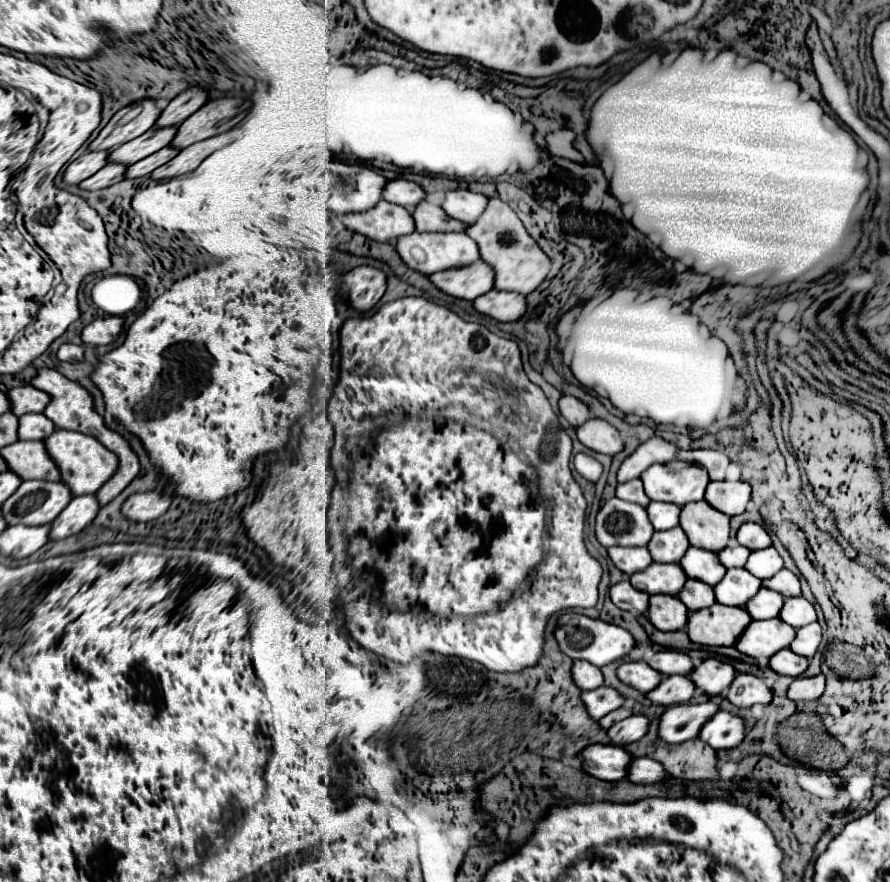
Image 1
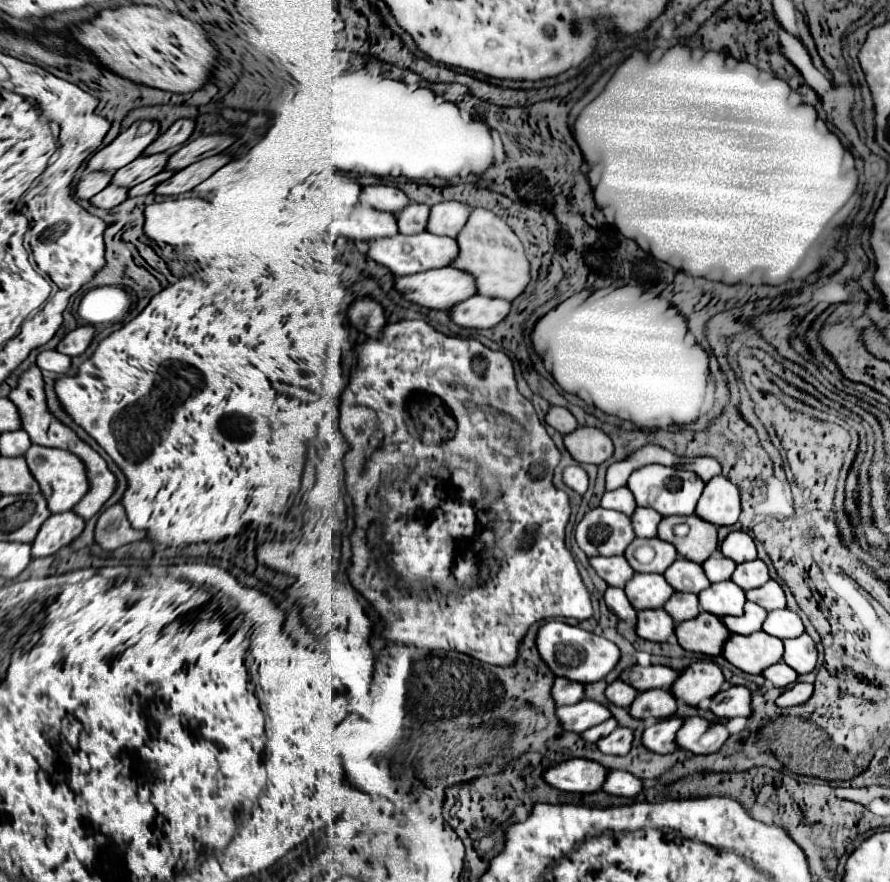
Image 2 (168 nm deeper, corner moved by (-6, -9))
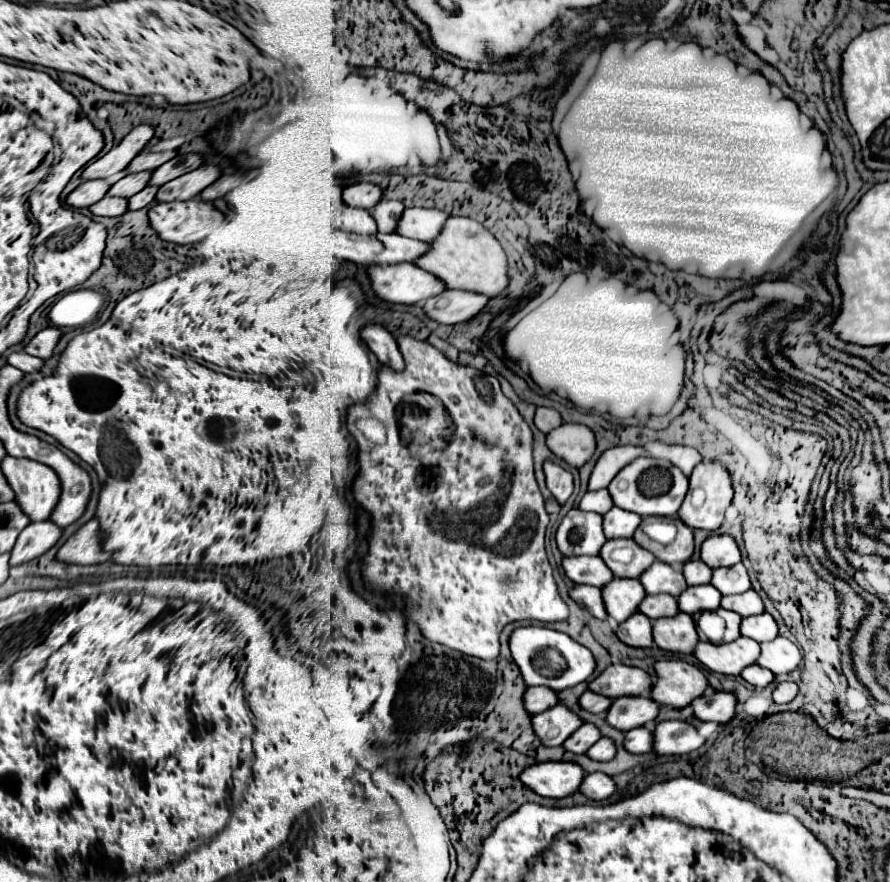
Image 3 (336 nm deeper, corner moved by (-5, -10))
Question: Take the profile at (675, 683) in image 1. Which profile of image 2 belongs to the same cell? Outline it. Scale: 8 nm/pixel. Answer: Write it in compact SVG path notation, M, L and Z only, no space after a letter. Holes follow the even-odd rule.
M664 688L640 692L634 704L628 706L628 712L632 718L638 720L648 720L648 718L662 720L676 712L676 698L670 694L670 690Z

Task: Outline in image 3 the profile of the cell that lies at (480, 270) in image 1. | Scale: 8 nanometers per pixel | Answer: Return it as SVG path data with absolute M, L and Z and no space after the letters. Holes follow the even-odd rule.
M377 265L369 267L373 291L389 303L413 305L437 297L445 283L417 265Z

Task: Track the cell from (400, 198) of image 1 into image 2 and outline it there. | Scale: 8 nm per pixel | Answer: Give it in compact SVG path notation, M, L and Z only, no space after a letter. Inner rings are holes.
M372 184L372 186L364 186L362 188L360 202L370 206L370 208L376 208L376 210L396 214L396 212L400 212L408 204L408 198L406 198L404 192L400 192L394 186Z

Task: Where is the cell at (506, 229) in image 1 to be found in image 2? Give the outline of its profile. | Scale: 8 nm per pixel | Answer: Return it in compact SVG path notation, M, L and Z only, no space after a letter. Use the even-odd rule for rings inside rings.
M474 208L456 240L458 240L458 260L454 260L454 264L450 266L472 274L476 280L478 294L504 298L512 302L516 296L524 292L526 284L530 282L530 266L524 256L522 242L502 218L498 218L486 208Z

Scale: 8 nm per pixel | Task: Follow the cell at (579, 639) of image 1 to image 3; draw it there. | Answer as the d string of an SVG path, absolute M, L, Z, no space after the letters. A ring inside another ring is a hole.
M535 625L519 627L513 631L509 645L511 645L513 659L517 661L521 675L525 677L525 683L529 687L547 685L555 691L563 691L567 687L575 687L577 683L587 681L597 667L595 655L587 647L571 639L567 633L561 633L549 627L535 627Z

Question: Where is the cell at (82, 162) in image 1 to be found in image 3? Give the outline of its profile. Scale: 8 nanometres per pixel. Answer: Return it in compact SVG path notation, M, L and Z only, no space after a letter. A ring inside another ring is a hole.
M93 179L93 181L85 181L81 183L77 189L73 189L67 195L67 203L71 207L91 207L93 203L97 203L109 189L109 181L107 179Z

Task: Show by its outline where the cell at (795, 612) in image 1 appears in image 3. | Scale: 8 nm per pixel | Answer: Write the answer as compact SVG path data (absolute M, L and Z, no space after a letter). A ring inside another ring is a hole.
M769 613L751 615L751 617L745 617L745 621L741 623L741 633L745 637L759 641L759 643L773 641L779 635L779 625L777 625L775 617L769 615Z

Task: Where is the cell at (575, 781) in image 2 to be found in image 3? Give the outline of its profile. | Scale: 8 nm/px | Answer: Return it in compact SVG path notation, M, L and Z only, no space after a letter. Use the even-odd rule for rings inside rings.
M573 761L535 763L521 773L521 781L541 797L561 799L579 791L585 771Z

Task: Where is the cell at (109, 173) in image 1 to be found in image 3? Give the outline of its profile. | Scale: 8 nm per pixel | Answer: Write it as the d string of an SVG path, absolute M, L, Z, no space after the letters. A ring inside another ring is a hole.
M105 195L101 201L97 201L95 205L91 205L91 207L89 207L89 211L91 211L93 215L117 217L117 215L123 215L123 213L127 211L127 199Z

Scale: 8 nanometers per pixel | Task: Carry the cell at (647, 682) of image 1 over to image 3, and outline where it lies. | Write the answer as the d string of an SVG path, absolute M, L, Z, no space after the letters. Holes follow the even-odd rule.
M585 691L581 697L579 697L579 703L583 709L591 711L591 713L599 713L599 715L605 715L605 711L609 709L609 705L613 703L613 699L609 697L601 697L593 691Z

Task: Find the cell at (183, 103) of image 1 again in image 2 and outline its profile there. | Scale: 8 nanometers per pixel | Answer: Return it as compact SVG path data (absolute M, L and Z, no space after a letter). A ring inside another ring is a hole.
M182 118L178 122L174 122L162 136L158 136L146 150L144 150L144 156L150 156L150 154L160 154L160 152L166 152L174 146L182 146L190 134L194 130L194 120L188 120L188 118Z

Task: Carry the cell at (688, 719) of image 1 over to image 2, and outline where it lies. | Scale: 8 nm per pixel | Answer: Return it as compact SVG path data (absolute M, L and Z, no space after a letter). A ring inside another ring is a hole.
M676 716L652 724L642 732L642 746L656 754L670 754L678 750L678 746L674 744L674 736L680 726L682 726L682 718Z

